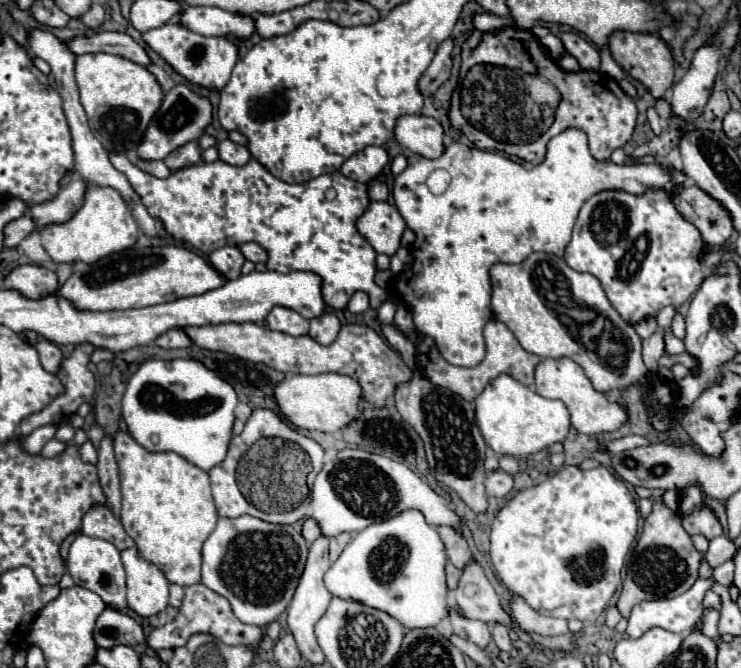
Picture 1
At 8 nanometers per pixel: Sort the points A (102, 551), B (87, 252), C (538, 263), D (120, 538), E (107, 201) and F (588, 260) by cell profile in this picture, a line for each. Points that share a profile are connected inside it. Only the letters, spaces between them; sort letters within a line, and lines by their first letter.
A
B E
C
D
F

